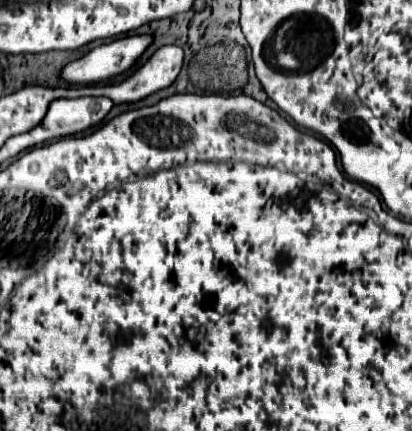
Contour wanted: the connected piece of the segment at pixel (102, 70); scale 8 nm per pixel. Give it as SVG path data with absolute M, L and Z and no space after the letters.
M127 36L93 48L83 58L67 64L61 76L73 84L101 82L131 68L151 44L149 36Z

